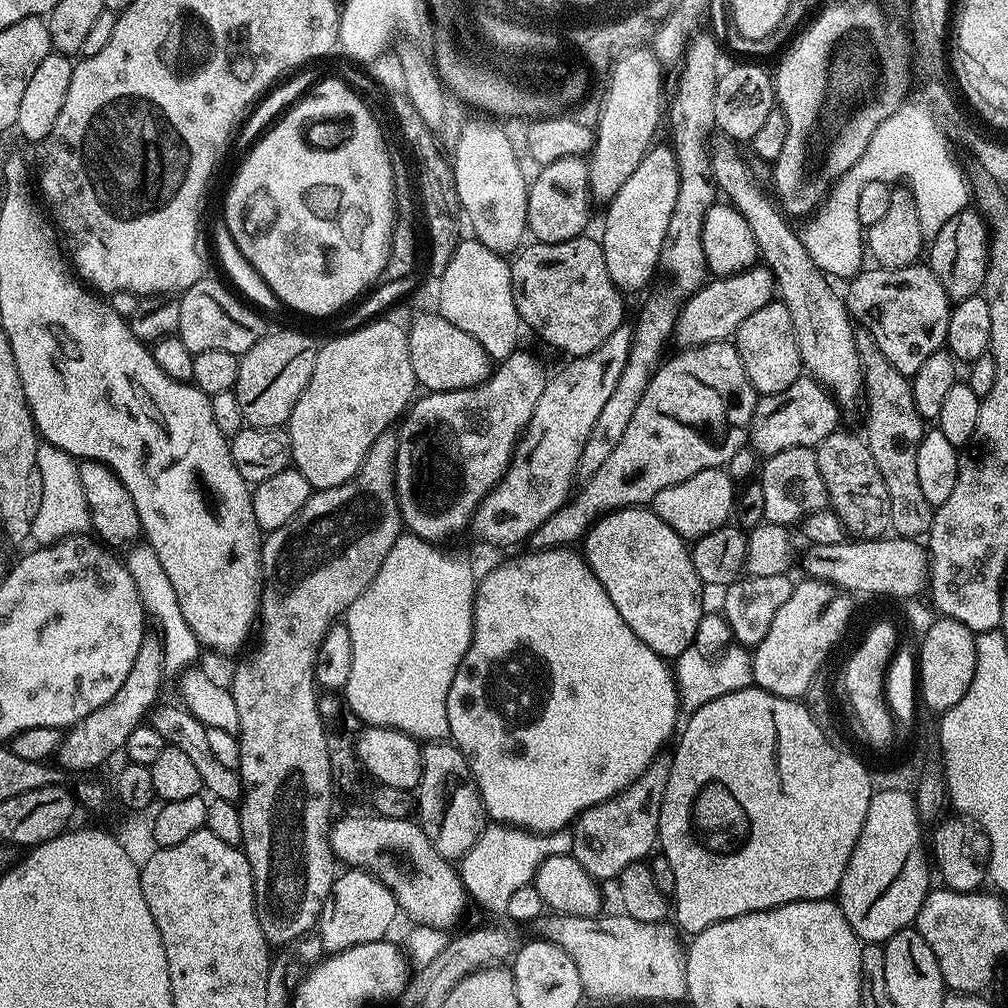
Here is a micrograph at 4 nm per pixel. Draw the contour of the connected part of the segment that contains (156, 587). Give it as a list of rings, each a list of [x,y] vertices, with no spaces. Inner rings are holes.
[[[147,546],[133,547],[128,554],[126,563],[130,570],[130,578],[134,578],[134,586],[138,586],[138,598],[142,598],[144,611],[150,617],[151,623],[153,620],[160,627],[158,635],[160,645],[164,647],[165,673],[184,674],[197,663],[195,660],[199,658],[200,652],[202,653],[200,640],[182,616],[182,610],[178,606],[178,594],[174,594],[174,586],[170,586],[170,578],[166,570],[162,570],[158,554],[154,554],[154,550]]]

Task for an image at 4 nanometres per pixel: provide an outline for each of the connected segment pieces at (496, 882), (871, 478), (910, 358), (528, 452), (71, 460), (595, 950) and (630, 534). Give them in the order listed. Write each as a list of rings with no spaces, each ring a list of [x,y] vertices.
[[[499,822],[489,823],[482,830],[478,842],[470,846],[463,860],[459,861],[460,881],[464,884],[465,893],[480,908],[488,912],[503,914],[510,894],[518,886],[533,883],[536,871],[547,856],[563,856],[572,847],[572,833],[565,830],[551,834],[537,834],[523,828],[514,828]]]
[[[837,430],[825,438],[815,449],[818,458],[818,470],[822,474],[822,482],[826,482],[828,502],[831,511],[840,516],[849,533],[860,538],[880,538],[891,529],[890,494],[886,494],[886,482],[882,482],[882,474],[878,474],[878,466],[874,462],[874,454],[870,454],[868,441],[863,435],[855,436],[852,432]]]
[[[917,262],[905,268],[870,268],[847,281],[848,315],[872,335],[874,342],[878,342],[878,350],[894,362],[897,370],[911,378],[930,354],[945,347],[952,304],[927,263]]]
[[[625,322],[621,324],[618,330],[614,330],[614,334],[610,334],[610,338],[606,338],[606,342],[602,346],[598,346],[598,350],[594,350],[592,355],[590,356],[577,356],[575,358],[569,359],[567,362],[568,365],[565,366],[564,369],[561,370],[560,373],[557,374],[556,377],[549,379],[547,383],[544,385],[544,389],[542,390],[542,398],[538,398],[538,406],[534,406],[534,414],[530,418],[530,422],[528,423],[527,428],[524,429],[524,434],[521,436],[519,442],[516,444],[516,451],[512,454],[512,461],[508,463],[508,469],[504,471],[504,477],[500,479],[499,484],[496,485],[495,488],[492,489],[491,494],[484,499],[483,503],[480,504],[479,511],[476,512],[474,517],[474,528],[477,528],[478,531],[481,532],[482,535],[485,536],[486,539],[489,540],[492,544],[521,544],[523,545],[525,541],[527,541],[528,537],[531,536],[534,530],[538,530],[538,526],[542,526],[542,522],[546,522],[546,518],[550,518],[550,514],[554,514],[558,511],[558,509],[563,506],[563,504],[569,503],[570,495],[568,496],[568,491],[571,490],[572,484],[574,485],[574,481],[576,480],[576,471],[578,470],[578,458],[582,458],[582,450],[586,446],[586,438],[590,438],[590,430],[594,426],[594,422],[598,422],[598,414],[602,414],[602,406],[606,406],[606,402],[610,398],[610,394],[614,394],[614,386],[618,386],[618,380],[622,378],[622,372],[626,370],[626,364],[628,359],[630,358],[630,350],[632,348],[632,339],[633,339],[634,328],[631,323]]]
[[[41,442],[36,455],[36,472],[42,474],[42,502],[34,518],[31,539],[37,545],[53,544],[65,536],[83,533],[89,527],[86,494],[82,494],[82,482],[78,482],[80,464],[75,456],[55,448],[53,444]]]
[[[623,914],[607,916],[562,916],[551,917],[552,925],[546,932],[547,939],[562,946],[570,958],[574,958],[574,966],[578,966],[578,978],[582,978],[585,993],[592,996],[621,996],[624,1000],[684,1000],[688,994],[688,969],[686,952],[680,948],[681,937],[671,923],[654,924],[638,922],[638,918],[630,918]]]
[[[648,506],[617,508],[603,513],[582,537],[582,555],[590,566],[594,578],[602,582],[602,590],[610,594],[610,602],[622,614],[626,626],[650,646],[657,656],[675,658],[682,655],[694,642],[700,620],[706,615],[706,608],[700,601],[702,585],[692,565],[692,553],[684,537],[679,536],[658,514]]]

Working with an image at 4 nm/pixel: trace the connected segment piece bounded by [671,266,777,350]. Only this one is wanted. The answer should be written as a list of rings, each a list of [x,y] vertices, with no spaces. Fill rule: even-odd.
[[[753,266],[733,276],[709,279],[685,299],[688,301],[680,304],[671,343],[677,344],[677,349],[685,350],[706,346],[710,342],[731,341],[742,322],[746,322],[754,310],[762,310],[762,306],[773,303],[776,291],[776,280],[766,266]]]

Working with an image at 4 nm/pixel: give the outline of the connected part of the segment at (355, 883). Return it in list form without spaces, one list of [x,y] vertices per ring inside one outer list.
[[[348,868],[336,877],[334,886],[320,911],[319,943],[325,953],[341,952],[371,940],[383,940],[389,935],[398,917],[396,898],[379,877],[362,868]]]

